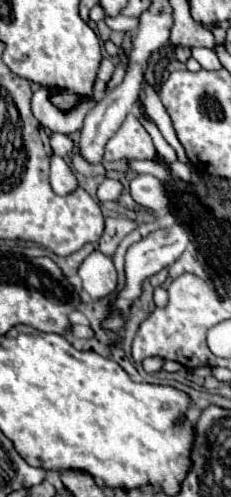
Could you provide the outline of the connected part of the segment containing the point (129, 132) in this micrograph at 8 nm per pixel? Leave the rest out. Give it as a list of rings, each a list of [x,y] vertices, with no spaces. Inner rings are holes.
[[[127,115],[121,129],[105,145],[105,161],[119,159],[149,159],[158,157],[157,149],[139,121],[133,115]]]

